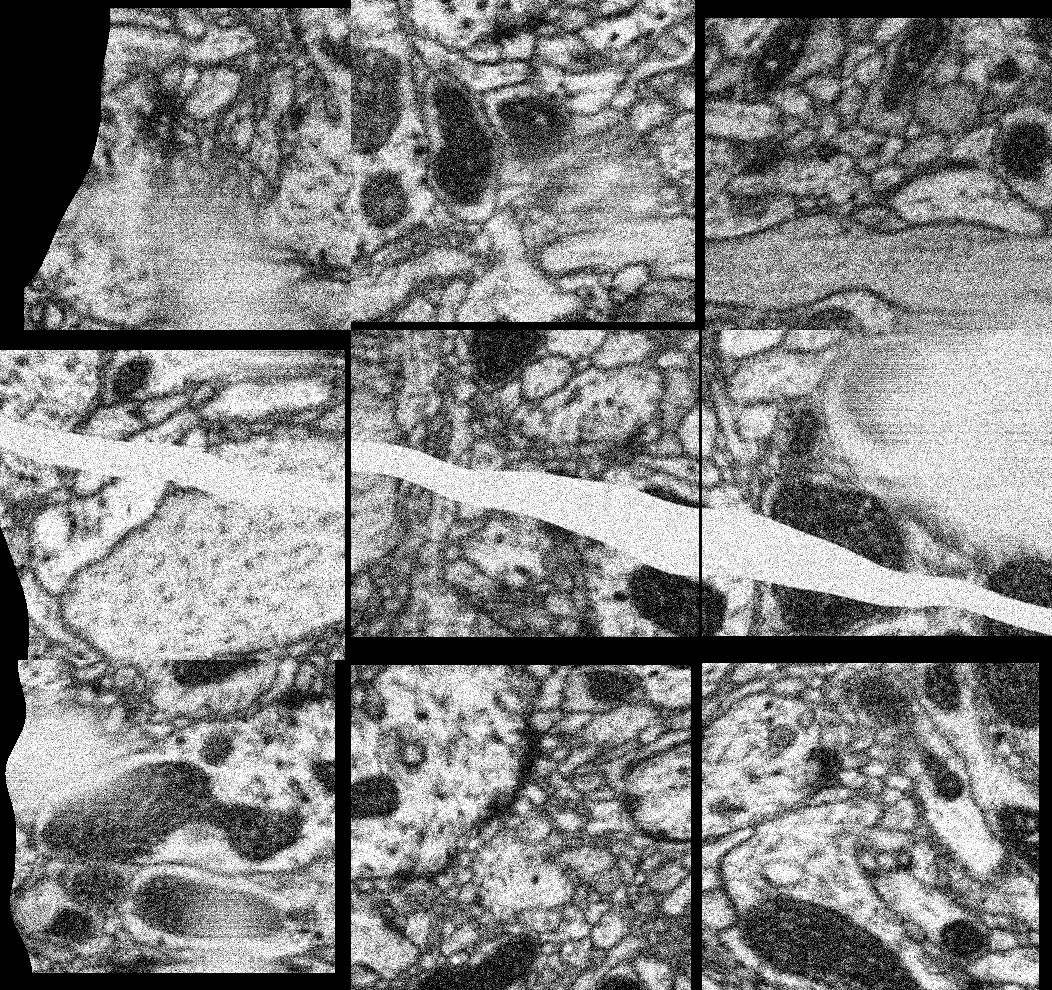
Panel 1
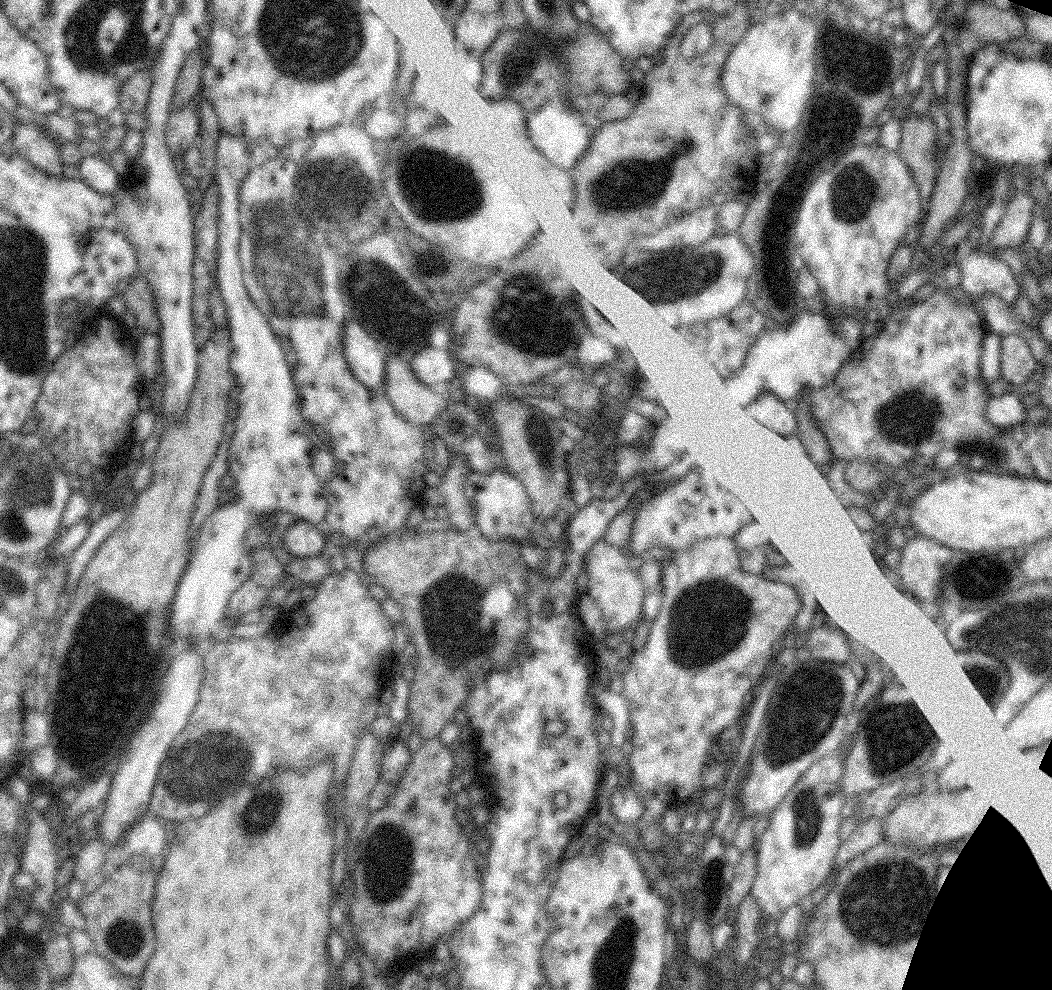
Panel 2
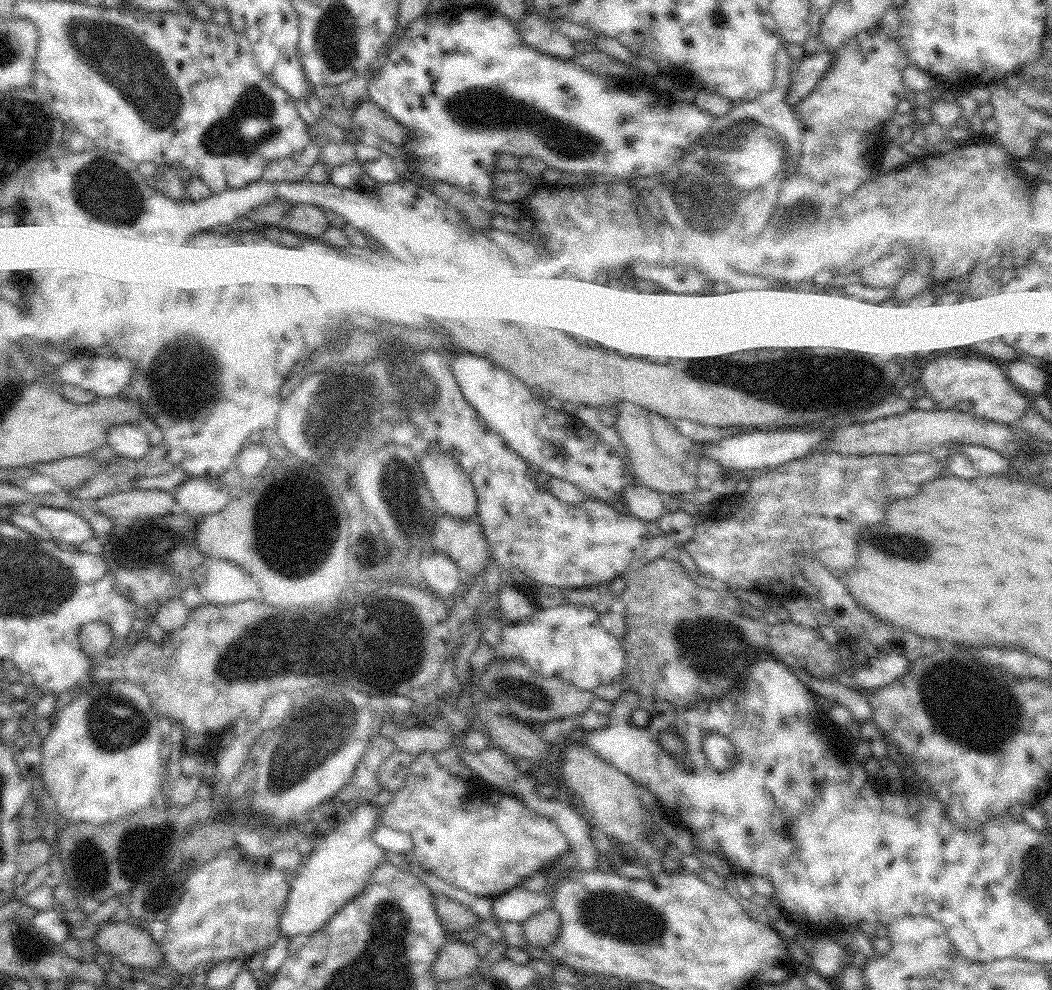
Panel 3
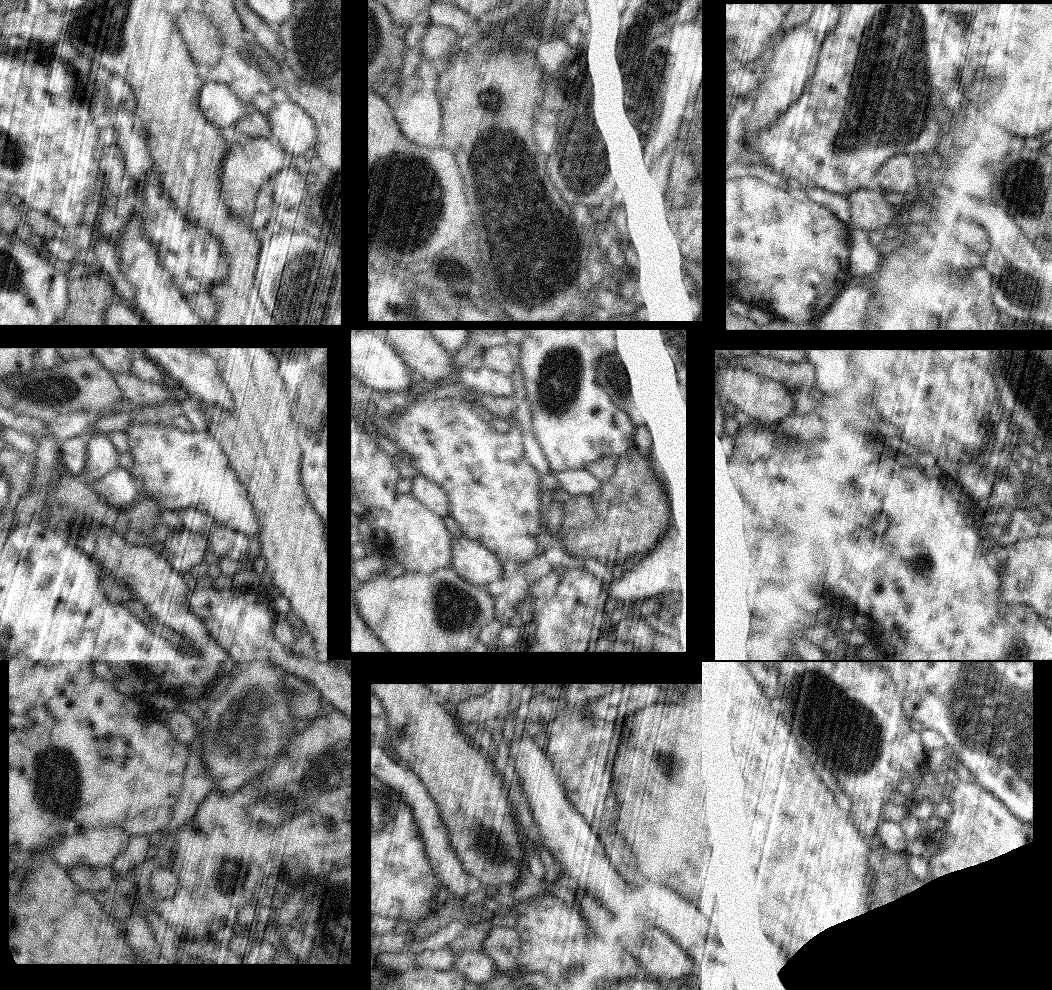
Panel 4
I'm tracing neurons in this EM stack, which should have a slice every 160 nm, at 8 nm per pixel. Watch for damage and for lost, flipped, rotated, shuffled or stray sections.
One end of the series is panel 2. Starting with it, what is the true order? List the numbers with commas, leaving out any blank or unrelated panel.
2, 3, 4, 1

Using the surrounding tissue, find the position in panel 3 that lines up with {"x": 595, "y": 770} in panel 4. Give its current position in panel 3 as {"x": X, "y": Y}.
{"x": 825, "y": 486}

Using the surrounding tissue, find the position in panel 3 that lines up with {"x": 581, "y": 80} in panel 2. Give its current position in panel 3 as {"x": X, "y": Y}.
{"x": 166, "y": 583}

